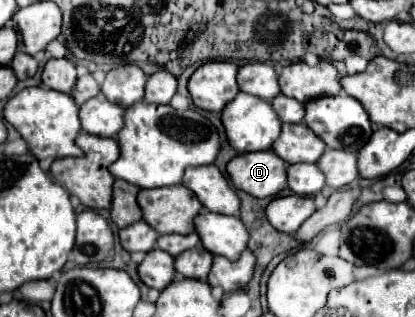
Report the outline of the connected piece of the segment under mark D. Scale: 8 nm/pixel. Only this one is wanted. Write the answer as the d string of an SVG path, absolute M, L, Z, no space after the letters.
M272 150L238 154L226 172L238 190L256 198L276 196L286 186L286 164Z

